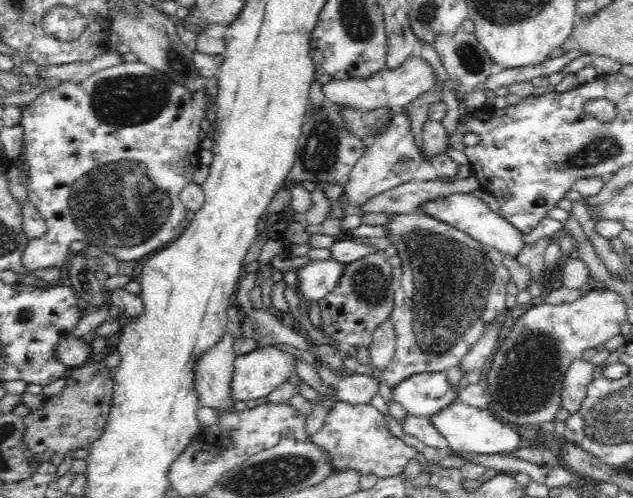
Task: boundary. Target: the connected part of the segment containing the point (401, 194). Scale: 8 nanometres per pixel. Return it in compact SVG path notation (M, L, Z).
M474 174L467 178L455 179L453 182L442 178L434 180L410 179L396 188L370 197L370 200L366 200L362 206L358 206L351 212L360 216L368 213L416 213L422 204L426 204L430 200L446 198L446 196L458 194L458 192L468 194L477 188L482 187Z

